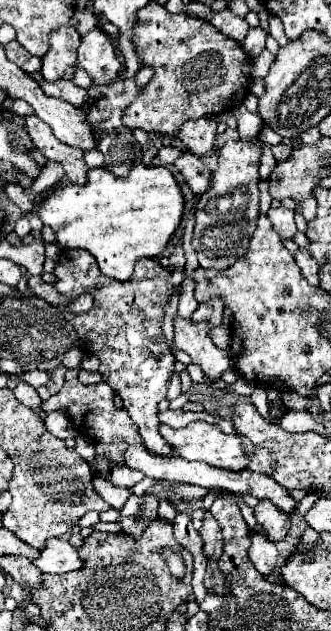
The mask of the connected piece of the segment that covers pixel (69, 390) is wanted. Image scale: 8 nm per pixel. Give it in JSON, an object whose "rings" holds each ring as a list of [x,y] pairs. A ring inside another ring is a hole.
{"rings":[[[67,369],[65,373],[65,385],[63,389],[53,395],[49,401],[41,403],[43,411],[57,411],[65,407],[71,415],[71,421],[75,427],[79,427],[81,433],[91,437],[95,441],[97,451],[97,471],[101,475],[109,475],[109,463],[123,463],[123,453],[131,443],[141,443],[137,425],[129,419],[129,413],[115,407],[113,403],[113,391],[107,383],[95,383],[95,385],[83,385],[77,379],[77,369]],[[123,437],[123,439],[121,439]]]}

